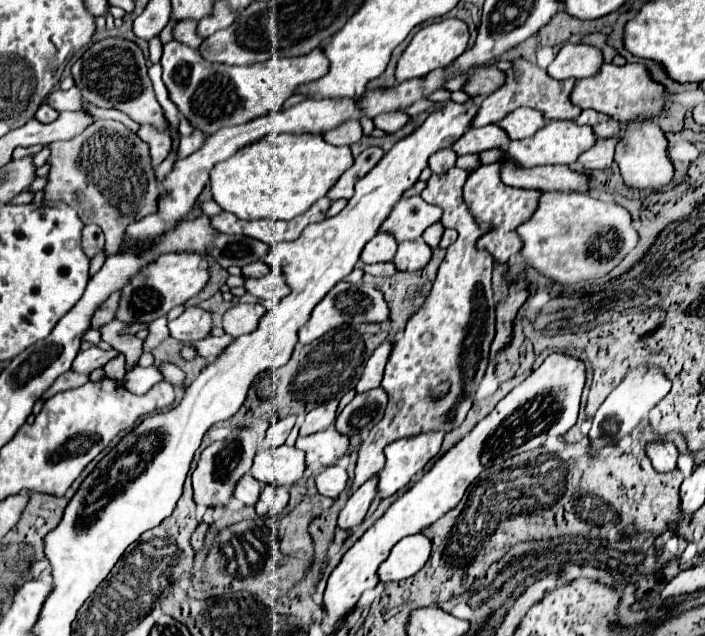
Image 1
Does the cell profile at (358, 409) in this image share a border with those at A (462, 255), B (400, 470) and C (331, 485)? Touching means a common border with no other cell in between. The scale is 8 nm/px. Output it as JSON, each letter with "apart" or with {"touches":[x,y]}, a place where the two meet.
{"A":{"touches":[385,408]},"B":"apart","C":"apart"}

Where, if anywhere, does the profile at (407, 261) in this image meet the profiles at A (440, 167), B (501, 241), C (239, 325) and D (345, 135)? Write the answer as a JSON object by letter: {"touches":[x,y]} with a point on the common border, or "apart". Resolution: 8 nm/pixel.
{"A":"apart","B":"apart","C":"apart","D":"apart"}

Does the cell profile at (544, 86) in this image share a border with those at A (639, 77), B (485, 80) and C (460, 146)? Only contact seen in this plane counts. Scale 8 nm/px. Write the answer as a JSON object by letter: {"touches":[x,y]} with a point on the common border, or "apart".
{"A":{"touches":[570,97]},"B":{"touches":[498,89]},"C":{"touches":[484,125]}}

